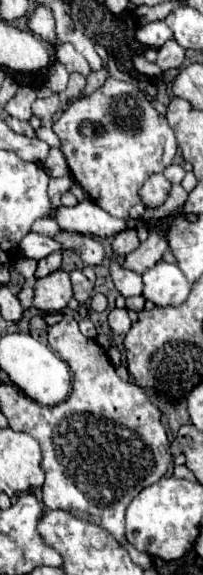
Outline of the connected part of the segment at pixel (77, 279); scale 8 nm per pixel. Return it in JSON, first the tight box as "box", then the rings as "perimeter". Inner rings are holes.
{"box":[70,270,94,304],"perimeter":[[[80,270],[70,272],[70,276],[72,276],[72,286],[74,286],[74,298],[78,298],[78,302],[84,304],[94,290],[94,282],[88,280]]]}

